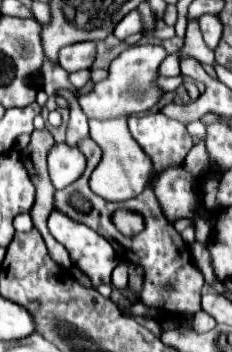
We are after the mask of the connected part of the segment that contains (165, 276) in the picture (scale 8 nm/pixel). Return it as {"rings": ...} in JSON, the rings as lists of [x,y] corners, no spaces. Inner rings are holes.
{"rings":[[[84,140],[84,142],[80,142],[80,150],[84,152],[88,166],[86,166],[84,174],[74,184],[70,184],[64,190],[56,192],[56,210],[66,212],[70,218],[80,220],[86,226],[90,226],[92,230],[96,230],[98,234],[102,234],[114,246],[116,256],[120,260],[124,260],[124,262],[136,262],[136,264],[140,264],[144,268],[146,282],[144,282],[144,290],[142,290],[142,302],[146,306],[162,308],[162,310],[166,310],[170,314],[198,312],[200,310],[200,290],[204,286],[204,276],[202,276],[202,272],[198,268],[194,268],[188,244],[182,242],[182,238],[174,230],[174,226],[162,216],[162,210],[160,210],[160,205],[155,197],[153,186],[148,184],[139,196],[126,200],[126,202],[108,202],[104,198],[96,196],[94,192],[90,192],[90,188],[88,188],[88,178],[90,178],[92,170],[100,162],[100,146],[94,140]],[[80,186],[86,186],[86,200],[94,206],[86,214],[80,212],[80,210],[76,210],[72,206],[72,202],[70,202],[72,194],[78,192]],[[120,208],[124,208],[124,210],[136,210],[136,212],[140,212],[144,216],[146,226],[144,226],[144,230],[140,234],[136,234],[136,236],[124,236],[122,232],[118,232],[118,228],[112,222],[112,214],[116,210],[120,210]]]}

